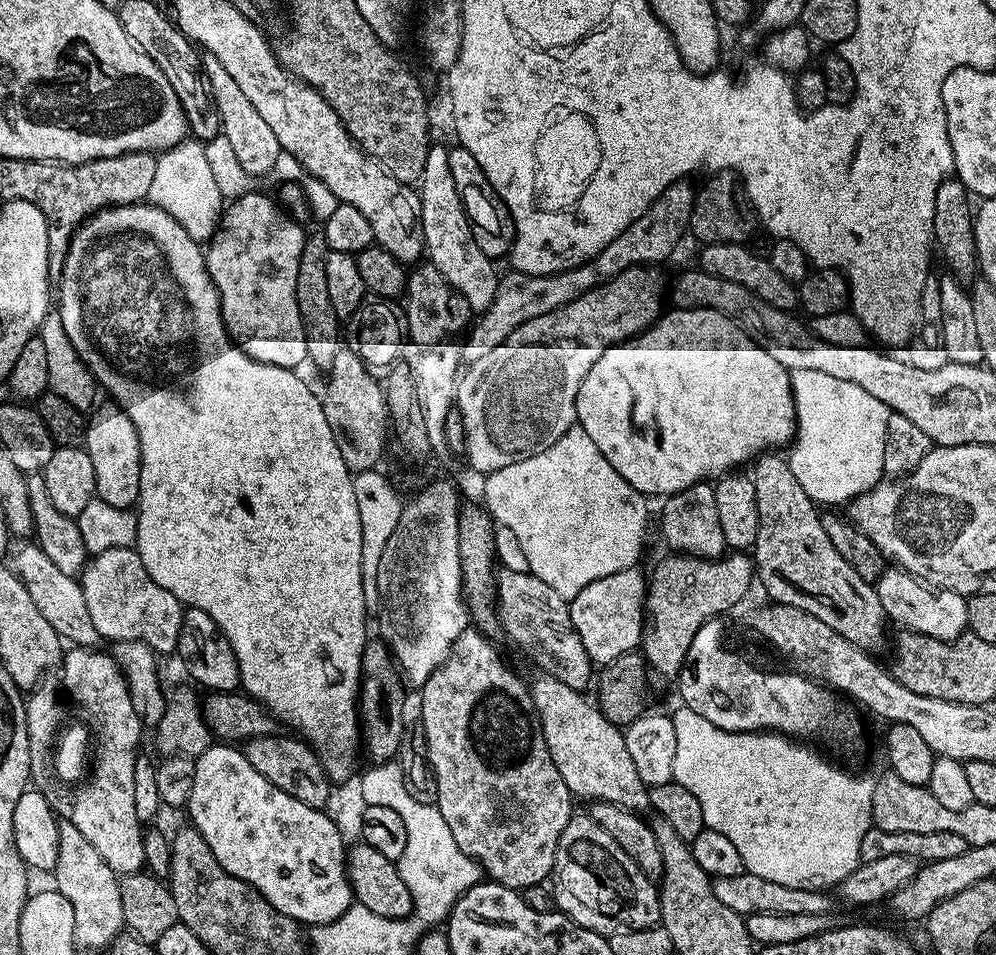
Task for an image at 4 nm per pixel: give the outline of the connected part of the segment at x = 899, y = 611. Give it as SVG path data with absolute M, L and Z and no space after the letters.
M885 567L874 587L885 617L891 623L893 620L900 624L896 626L901 629L939 640L956 640L968 628L968 602L965 597L945 588L933 588L903 568Z

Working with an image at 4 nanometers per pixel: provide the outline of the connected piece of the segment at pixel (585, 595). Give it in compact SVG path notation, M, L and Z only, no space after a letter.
M633 566L618 570L618 574L606 574L606 578L590 582L590 586L571 597L568 609L572 625L578 638L582 638L582 646L586 646L593 665L608 665L620 655L640 648L644 633L644 595L648 593L648 586L645 573L638 569Z

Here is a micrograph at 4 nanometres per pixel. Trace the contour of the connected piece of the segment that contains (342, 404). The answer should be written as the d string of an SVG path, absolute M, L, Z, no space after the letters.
M341 346L334 356L333 368L326 374L328 389L322 392L326 422L330 422L338 450L342 450L342 458L353 474L375 469L384 456L384 443L390 440L386 388L372 377L372 372L355 348Z

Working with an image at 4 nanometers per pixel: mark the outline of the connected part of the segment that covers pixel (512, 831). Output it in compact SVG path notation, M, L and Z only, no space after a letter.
M469 626L465 628L462 634L458 634L458 638L454 642L450 654L442 662L442 666L438 666L438 670L434 670L434 674L424 683L424 687L419 689L420 714L418 714L418 720L425 726L427 762L436 777L437 800L435 805L440 809L442 818L446 818L446 826L450 826L454 840L458 842L458 846L471 860L480 865L483 875L489 881L507 888L523 890L535 884L543 884L553 875L556 867L556 847L560 841L560 835L562 830L566 830L566 826L571 822L574 815L574 809L572 809L574 797L566 786L566 782L562 782L562 774L558 774L558 766L554 766L554 758L550 758L550 750L546 746L546 738L542 734L542 726L532 701L529 685L523 684L504 665L499 650L488 640L491 639L475 626Z

